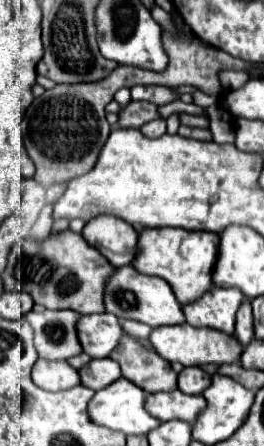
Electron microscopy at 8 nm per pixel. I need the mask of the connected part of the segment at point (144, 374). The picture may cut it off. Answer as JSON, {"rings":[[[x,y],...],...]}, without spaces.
{"rings":[[[125,333],[109,357],[121,365],[123,377],[131,379],[145,393],[177,389],[177,373],[149,341],[139,341]]]}

